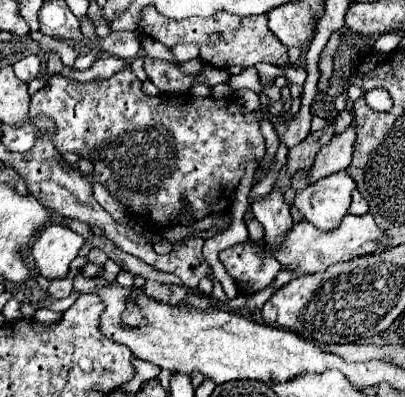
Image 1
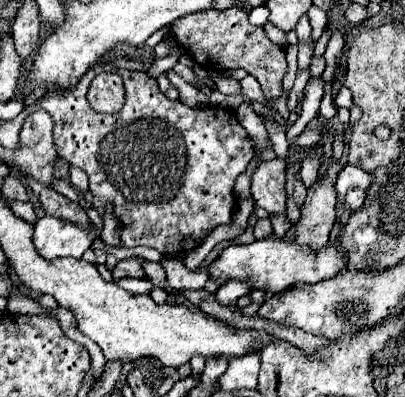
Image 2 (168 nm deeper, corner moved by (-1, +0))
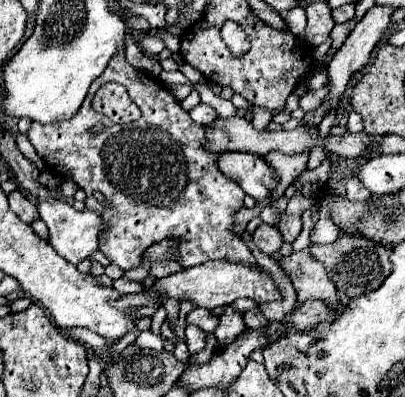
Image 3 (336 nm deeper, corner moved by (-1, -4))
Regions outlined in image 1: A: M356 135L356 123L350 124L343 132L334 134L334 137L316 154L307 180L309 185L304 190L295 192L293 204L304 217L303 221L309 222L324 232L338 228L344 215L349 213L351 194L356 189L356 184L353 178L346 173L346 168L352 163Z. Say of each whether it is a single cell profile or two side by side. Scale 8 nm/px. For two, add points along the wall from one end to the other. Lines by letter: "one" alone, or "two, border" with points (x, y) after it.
A: two, border (345, 171), (341, 170), (336, 173), (330, 173), (309, 184)

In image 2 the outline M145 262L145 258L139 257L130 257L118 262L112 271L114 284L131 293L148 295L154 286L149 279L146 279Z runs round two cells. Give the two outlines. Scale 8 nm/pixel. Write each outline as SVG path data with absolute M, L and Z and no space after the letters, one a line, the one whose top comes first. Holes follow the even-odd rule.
M130 257L117 263L112 271L113 279L121 278L138 278L146 279L146 271L144 270L145 258Z
M121 278L114 279L114 284L117 284L119 288L124 288L131 293L144 295L149 294L153 290L154 286L149 279L138 278Z

